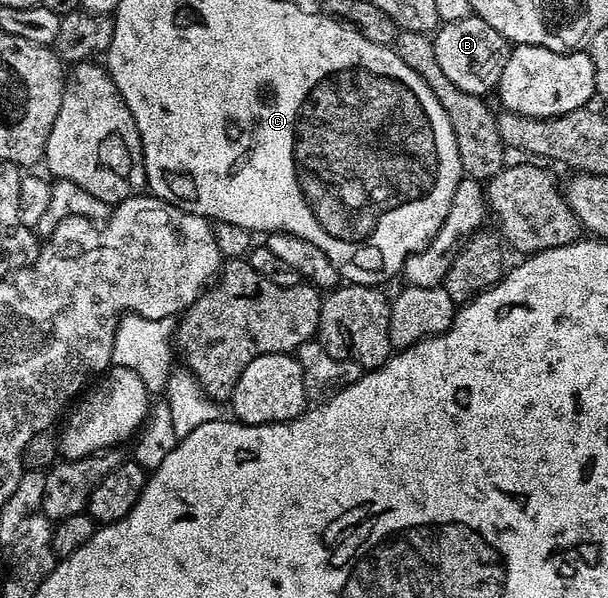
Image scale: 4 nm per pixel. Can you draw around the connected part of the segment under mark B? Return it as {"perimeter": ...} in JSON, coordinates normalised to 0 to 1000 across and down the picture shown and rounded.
{"perimeter":[[[760,30],[743,37],[729,37],[712,57],[719,105],[752,147],[765,154],[801,161],[813,152],[824,134],[824,120],[834,105],[837,72],[817,54],[817,47],[804,47],[798,33]]]}

